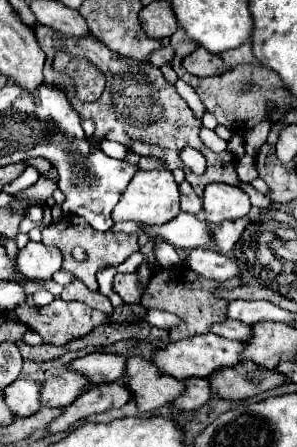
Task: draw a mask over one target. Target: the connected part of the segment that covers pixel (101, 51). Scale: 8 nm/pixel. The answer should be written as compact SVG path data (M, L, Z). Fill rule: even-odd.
M35 24L35 36L39 46L43 48L43 52L47 54L45 58L45 82L59 82L57 78L53 78L53 66L51 60L55 56L57 50L57 42L59 46L73 54L73 56L81 56L91 60L97 68L101 68L107 76L107 84L105 90L101 94L99 100L95 102L81 102L77 98L71 96L71 102L75 106L75 110L79 112L79 116L85 118L93 118L95 120L95 140L115 140L119 144L123 144L129 152L135 152L139 156L149 156L149 158L161 158L165 160L167 170L173 168L181 168L185 172L185 180L193 186L193 190L197 192L197 196L203 196L203 190L207 184L211 182L225 182L225 184L237 184L239 178L235 176L235 164L237 158L229 154L229 162L227 154L215 154L211 152L199 138L199 130L201 130L201 120L195 118L193 110L187 106L187 102L175 92L175 86L169 84L165 80L165 76L161 74L159 68L151 66L149 62L139 62L133 58L123 58L119 54L115 54L113 50L109 50L103 42L95 40L93 36L83 36L83 38L71 38L59 32L53 32L53 28L47 28L43 24ZM185 146L193 146L195 150L199 150L205 160L207 160L207 170L201 176L195 176L179 158L179 152Z

